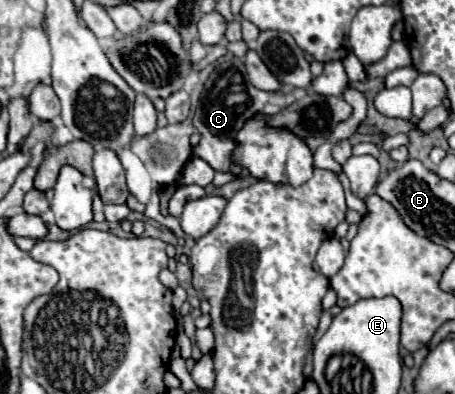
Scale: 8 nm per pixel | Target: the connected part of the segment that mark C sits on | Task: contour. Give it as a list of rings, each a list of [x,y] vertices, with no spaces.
[[[230,57],[220,61],[212,75],[208,77],[202,97],[200,97],[200,107],[194,113],[194,127],[200,133],[200,143],[194,147],[194,155],[208,161],[216,171],[232,171],[240,175],[242,179],[248,175],[248,169],[232,161],[232,151],[236,147],[236,133],[244,127],[244,123],[256,115],[272,117],[280,113],[284,107],[288,107],[294,101],[288,89],[278,89],[278,91],[262,91],[256,89],[250,81],[248,75],[244,73],[244,63],[236,63]]]

